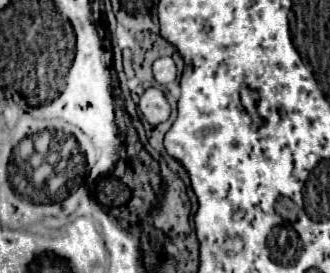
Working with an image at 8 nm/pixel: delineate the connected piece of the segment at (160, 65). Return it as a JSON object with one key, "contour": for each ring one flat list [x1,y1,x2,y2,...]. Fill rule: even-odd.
{"contour":[[157,58,153,62,153,74,155,74,155,80,159,80,159,84,163,84,163,86,171,84,177,78,175,60,173,58]]}

